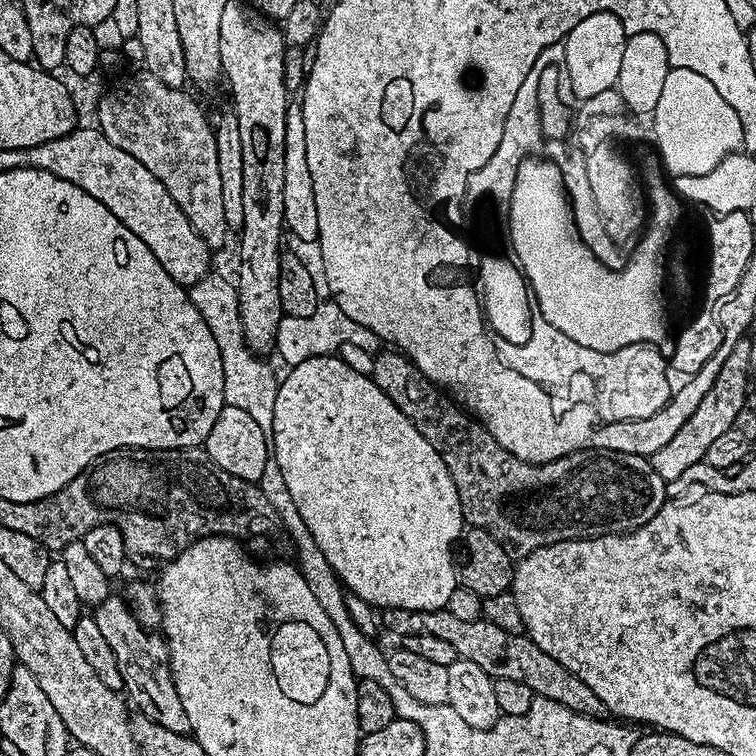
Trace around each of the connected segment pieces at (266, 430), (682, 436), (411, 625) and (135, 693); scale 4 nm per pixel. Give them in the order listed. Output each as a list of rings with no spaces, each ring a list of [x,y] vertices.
[[[209,274],[191,284],[187,294],[218,342],[224,371],[224,403],[238,406],[238,410],[246,410],[246,414],[250,414],[250,418],[262,426],[262,434],[271,437],[274,430],[274,398],[280,389],[278,376],[272,373],[271,366],[253,352],[244,340],[235,283],[229,277],[227,280],[224,276]]]
[[[745,338],[738,342],[738,346],[734,346],[734,350],[730,350],[730,358],[722,362],[722,370],[718,370],[714,386],[710,386],[702,402],[698,402],[698,410],[688,413],[690,419],[680,422],[678,434],[671,436],[670,442],[666,442],[662,450],[650,457],[658,478],[667,482],[679,478],[683,472],[690,470],[690,466],[704,463],[707,448],[722,434],[726,434],[726,430],[734,428],[734,418],[738,418],[738,410],[746,406],[747,400],[744,399],[748,396],[748,371],[752,367],[750,342]]]
[[[385,608],[382,612],[382,628],[385,632],[393,632],[397,638],[413,636],[414,634],[434,634],[434,638],[442,638],[454,646],[457,657],[461,660],[475,662],[482,666],[486,674],[493,680],[510,678],[510,682],[522,682],[530,686],[530,690],[542,698],[550,698],[570,710],[574,710],[583,716],[595,716],[597,718],[605,715],[606,709],[602,698],[578,678],[578,674],[570,674],[562,662],[550,658],[542,646],[538,646],[526,634],[510,634],[499,626],[494,626],[489,620],[483,618],[474,622],[466,622],[454,618],[447,608],[438,610],[402,610],[401,608]]]
[[[116,594],[107,596],[101,604],[97,604],[94,615],[110,650],[114,650],[118,674],[122,674],[124,683],[123,691],[131,703],[133,700],[140,707],[137,708],[139,715],[149,716],[158,722],[158,726],[166,726],[166,730],[191,733],[190,718],[186,718],[182,698],[178,698],[178,690],[174,686],[172,667],[168,661],[168,642],[163,635],[140,624],[128,609],[128,601]]]

